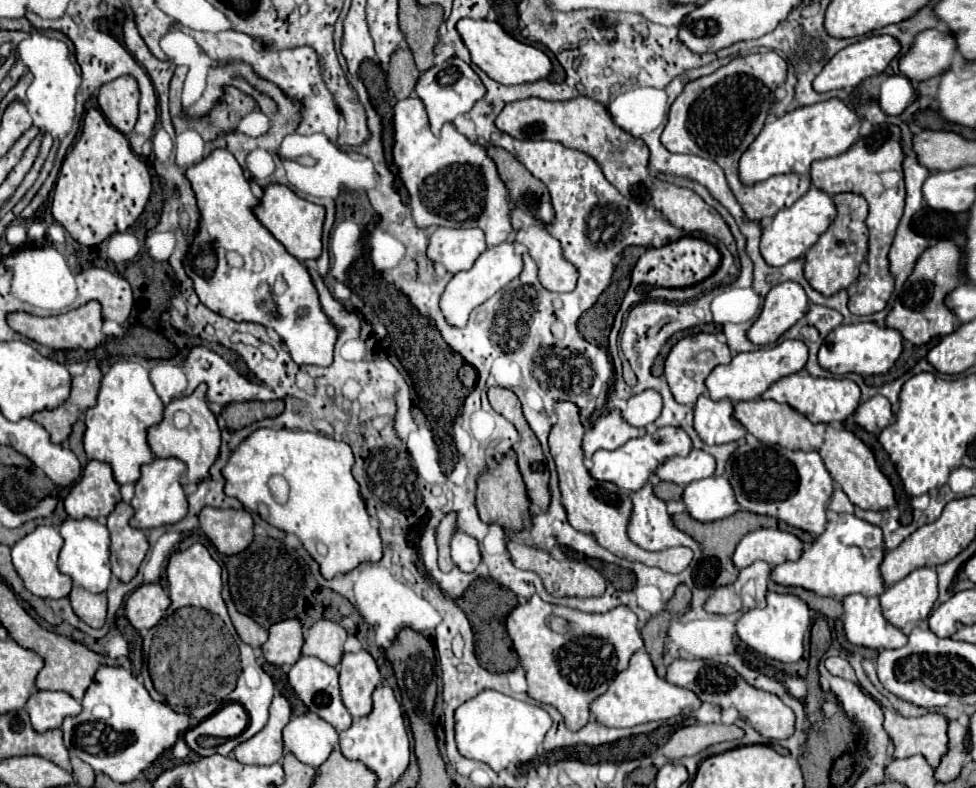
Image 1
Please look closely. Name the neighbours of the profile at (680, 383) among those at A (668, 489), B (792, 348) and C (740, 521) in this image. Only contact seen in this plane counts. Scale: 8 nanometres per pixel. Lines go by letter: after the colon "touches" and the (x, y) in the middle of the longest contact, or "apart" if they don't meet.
A: apart
B: touches (713, 369)
C: apart

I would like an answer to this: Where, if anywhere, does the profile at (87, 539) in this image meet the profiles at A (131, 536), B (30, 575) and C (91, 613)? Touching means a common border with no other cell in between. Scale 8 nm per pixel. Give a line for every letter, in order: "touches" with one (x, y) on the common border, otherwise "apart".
A: touches (109, 549)
B: touches (58, 557)
C: touches (88, 590)

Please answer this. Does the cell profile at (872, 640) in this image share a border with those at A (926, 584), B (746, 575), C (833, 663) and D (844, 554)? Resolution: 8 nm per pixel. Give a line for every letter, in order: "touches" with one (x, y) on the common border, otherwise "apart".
A: touches (886, 618)
B: apart
C: apart
D: touches (861, 594)

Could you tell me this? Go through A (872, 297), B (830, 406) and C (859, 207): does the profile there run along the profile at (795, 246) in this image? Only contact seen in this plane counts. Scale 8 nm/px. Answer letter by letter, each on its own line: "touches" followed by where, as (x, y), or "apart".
A: touches (821, 190)
B: apart
C: touches (827, 227)

